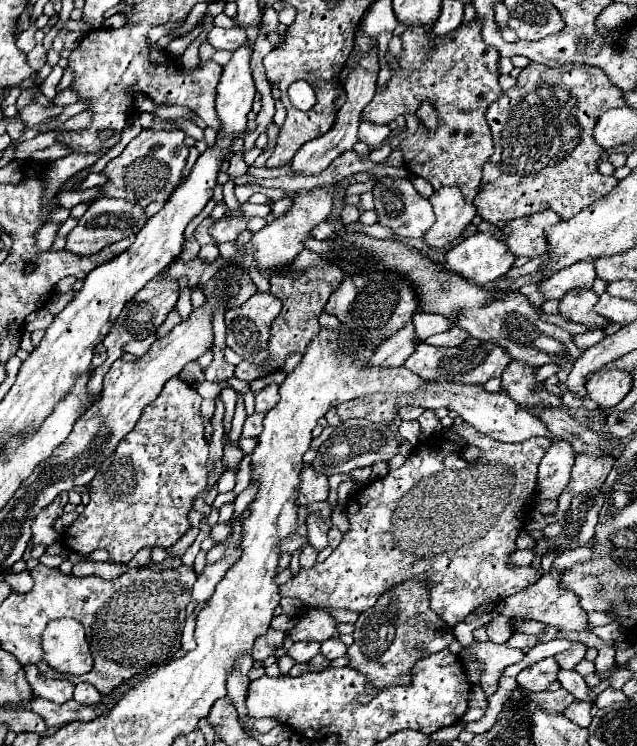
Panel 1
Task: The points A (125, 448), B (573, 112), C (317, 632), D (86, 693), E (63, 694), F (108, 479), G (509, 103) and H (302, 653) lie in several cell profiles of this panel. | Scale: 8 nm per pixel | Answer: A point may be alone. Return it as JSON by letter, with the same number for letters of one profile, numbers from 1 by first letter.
{"A":1,"B":2,"C":3,"D":4,"E":5,"F":1,"G":2,"H":6}

